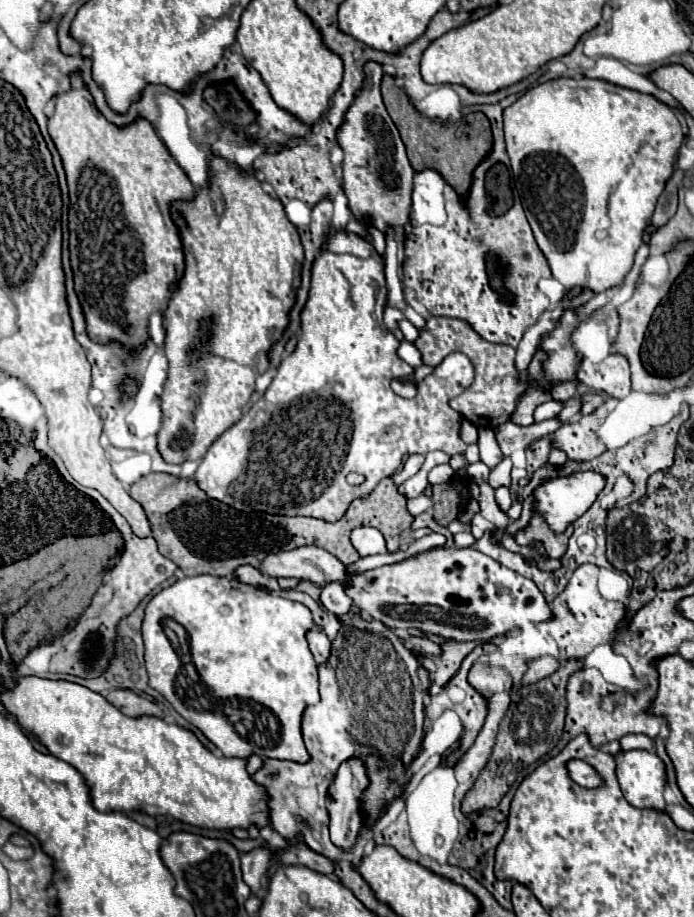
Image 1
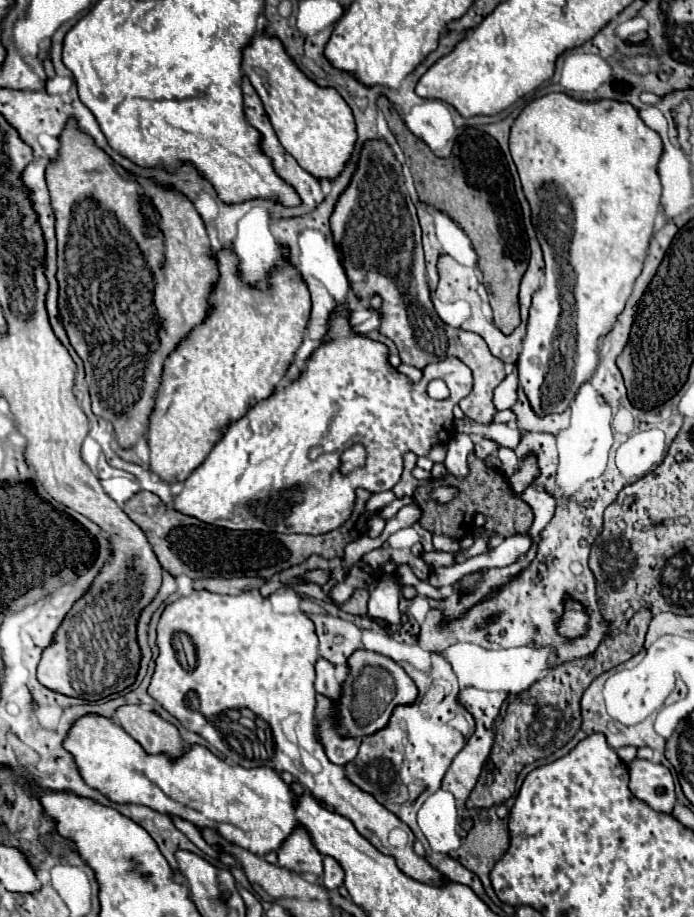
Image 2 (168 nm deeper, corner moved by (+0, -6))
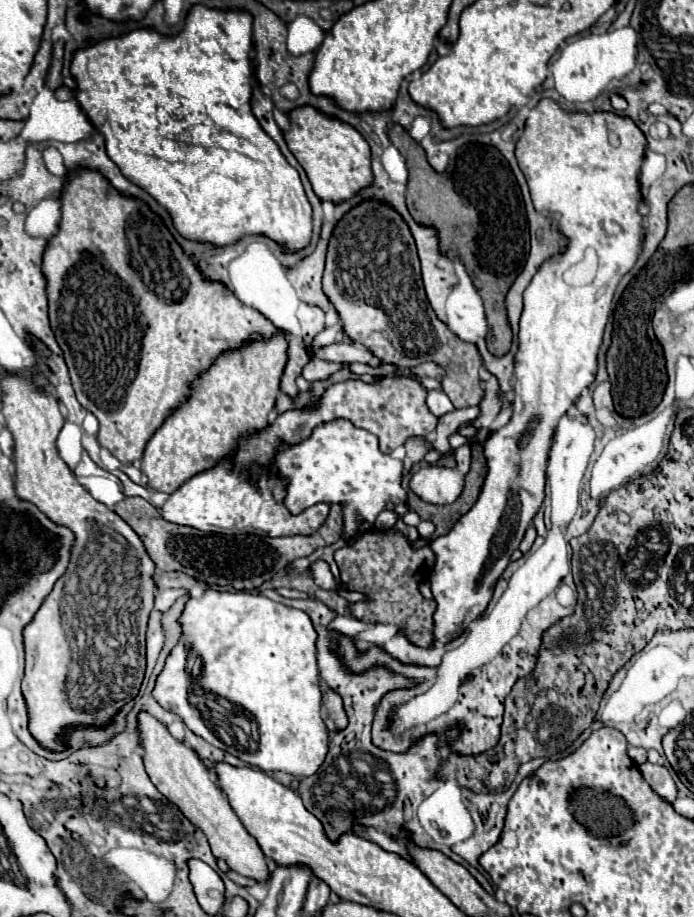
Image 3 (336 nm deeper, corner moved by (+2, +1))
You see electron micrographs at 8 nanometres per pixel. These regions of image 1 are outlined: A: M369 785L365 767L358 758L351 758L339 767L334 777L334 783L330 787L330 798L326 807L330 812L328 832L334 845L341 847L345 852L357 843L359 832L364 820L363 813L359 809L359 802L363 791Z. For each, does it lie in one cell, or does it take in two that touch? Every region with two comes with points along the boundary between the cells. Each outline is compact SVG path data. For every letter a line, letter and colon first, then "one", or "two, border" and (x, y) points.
A: one

